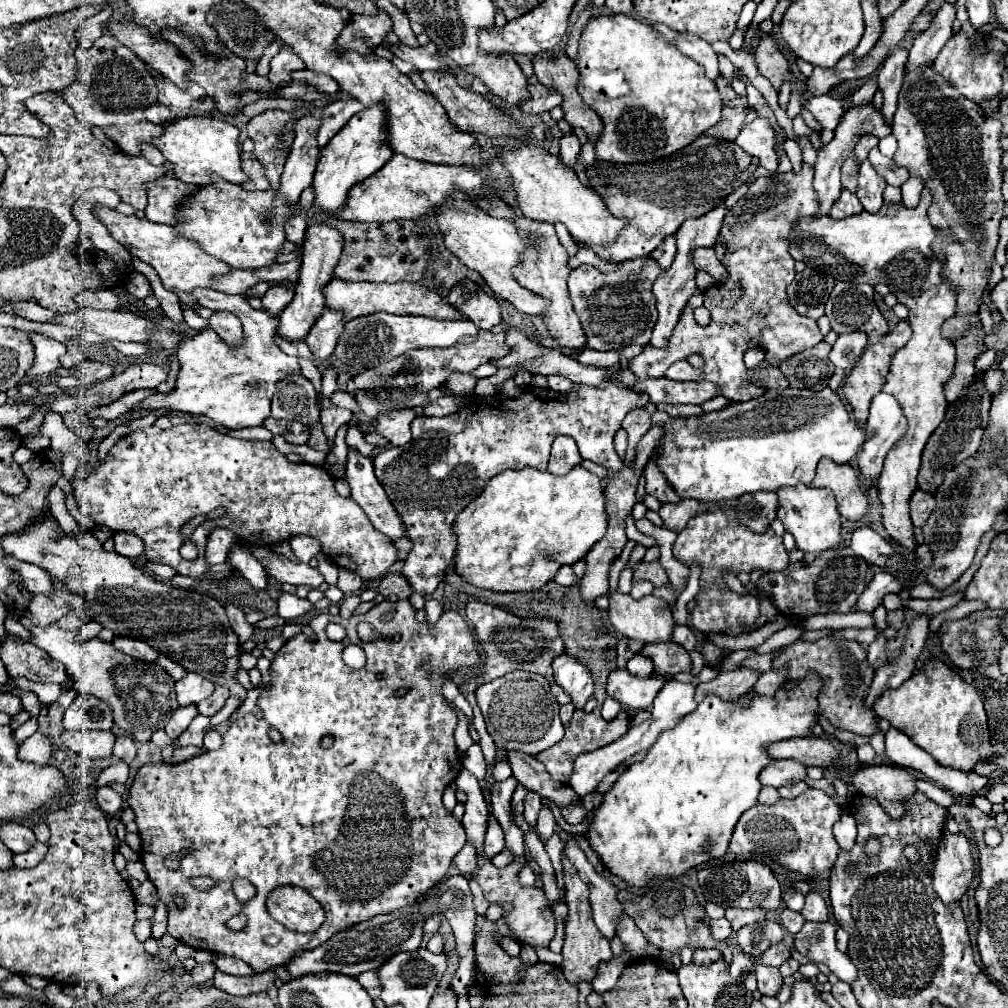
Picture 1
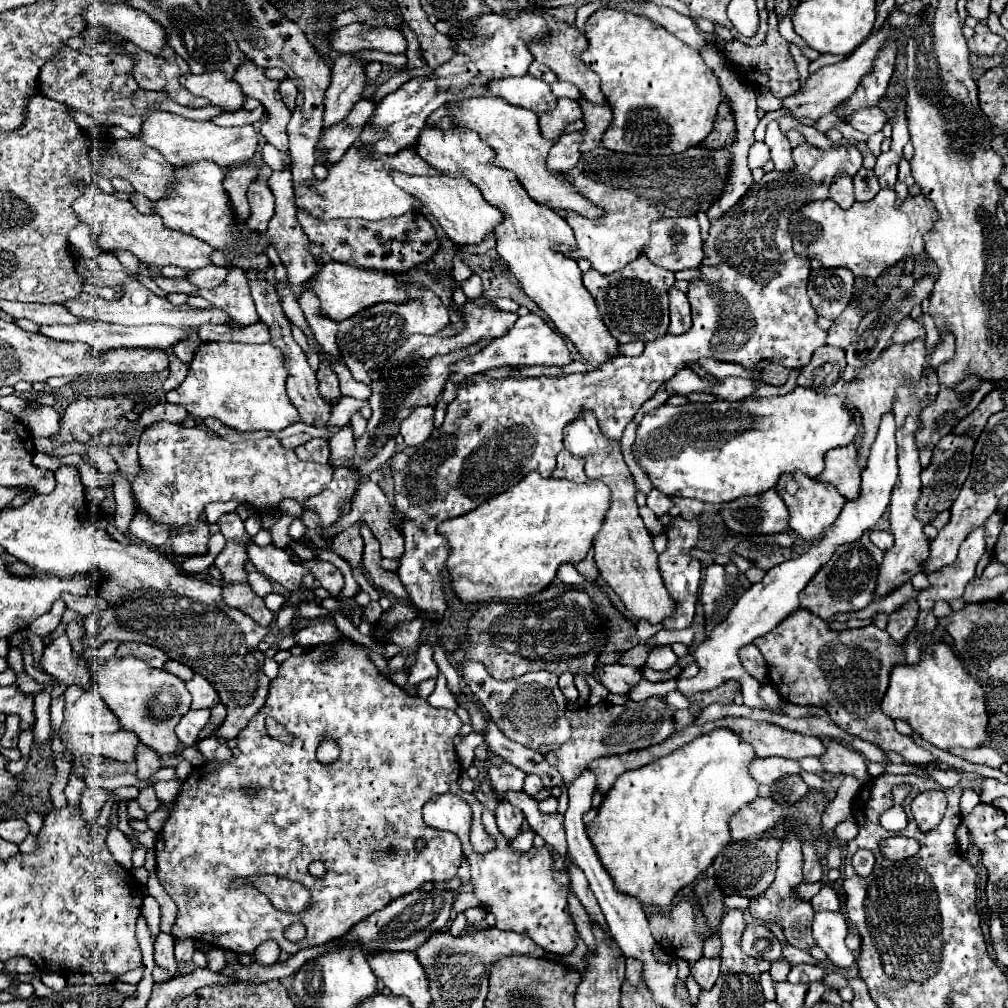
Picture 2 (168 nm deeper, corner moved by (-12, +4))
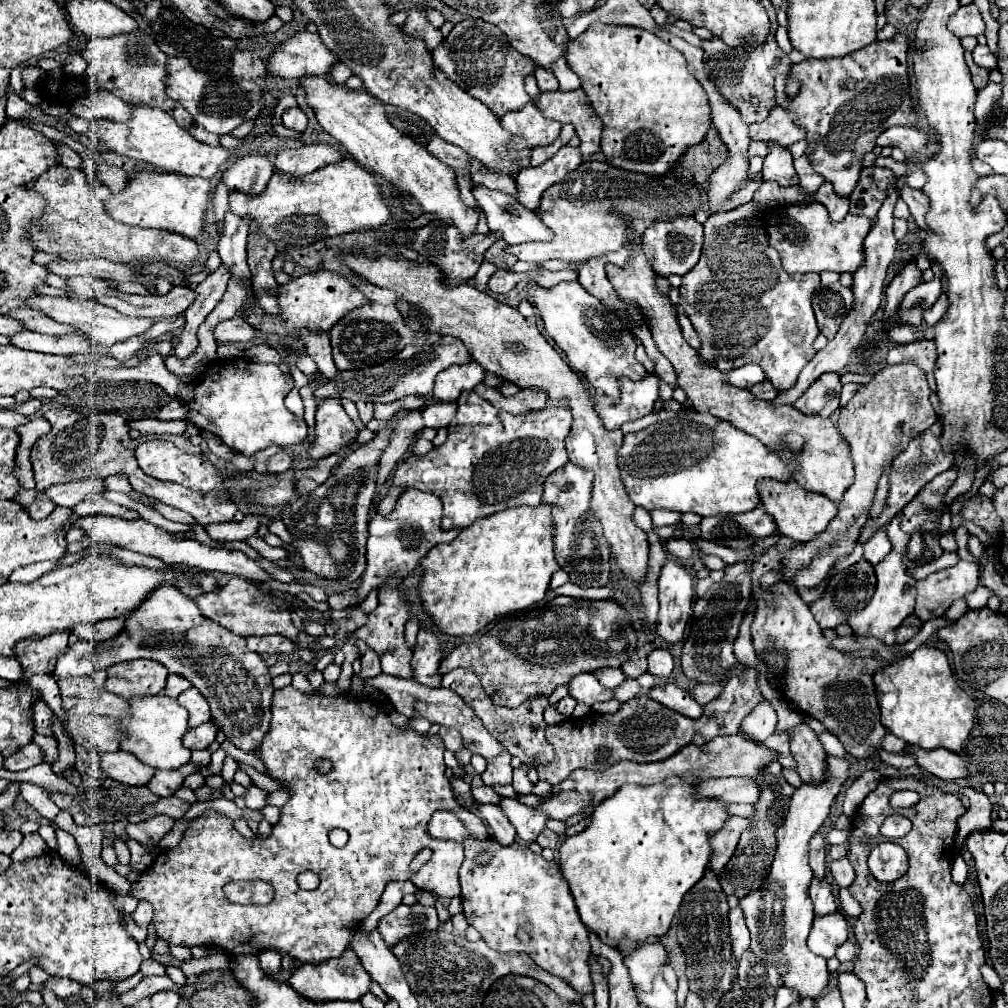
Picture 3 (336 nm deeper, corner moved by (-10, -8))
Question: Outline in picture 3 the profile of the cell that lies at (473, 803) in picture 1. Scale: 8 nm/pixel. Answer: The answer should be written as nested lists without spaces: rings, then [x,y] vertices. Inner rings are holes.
[[[440,810],[432,816],[428,832],[434,838],[464,842],[466,860],[460,870],[464,916],[490,948],[498,952],[524,952],[546,972],[566,980],[576,992],[592,994],[594,986],[590,984],[588,970],[588,930],[576,912],[576,904],[570,896],[568,884],[560,876],[556,862],[544,860],[540,854],[534,854],[522,844],[512,844],[506,848],[496,844],[492,838],[474,840],[466,836],[466,828],[460,824],[460,820],[446,810]],[[450,830],[454,832],[454,838],[448,836]],[[478,852],[488,852],[490,860],[486,864],[476,862]],[[520,930],[530,936],[528,944],[518,940]]]

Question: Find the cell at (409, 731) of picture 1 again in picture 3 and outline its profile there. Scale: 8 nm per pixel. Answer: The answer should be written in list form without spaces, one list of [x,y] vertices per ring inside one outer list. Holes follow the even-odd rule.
[[[286,686],[282,690],[276,690],[274,694],[274,704],[272,704],[272,726],[270,726],[270,732],[266,734],[258,754],[260,758],[264,760],[264,764],[268,766],[268,776],[280,780],[284,784],[284,790],[288,790],[292,794],[292,798],[288,800],[286,806],[282,806],[282,816],[280,816],[280,822],[276,826],[272,826],[272,834],[268,838],[258,838],[254,842],[248,842],[244,840],[232,826],[232,820],[216,810],[210,810],[206,812],[206,816],[202,818],[196,818],[192,820],[192,826],[186,830],[182,842],[172,848],[172,850],[166,850],[162,854],[158,854],[158,858],[154,860],[154,864],[144,870],[136,882],[132,882],[132,888],[130,888],[130,896],[134,896],[136,900],[148,900],[152,904],[152,910],[154,910],[154,916],[152,916],[152,922],[156,926],[156,934],[166,940],[170,946],[172,944],[188,944],[188,946],[200,946],[200,944],[208,944],[208,946],[218,946],[222,950],[226,950],[228,954],[232,956],[238,956],[238,954],[260,954],[262,950],[278,950],[278,952],[288,952],[290,956],[294,956],[296,960],[300,962],[310,962],[310,964],[320,964],[320,962],[326,962],[330,958],[338,958],[346,948],[348,948],[348,942],[352,938],[352,932],[346,928],[352,920],[364,920],[380,902],[380,896],[384,892],[384,886],[386,882],[390,880],[410,880],[416,888],[420,890],[428,890],[428,892],[434,892],[434,896],[444,896],[444,898],[456,898],[460,896],[460,882],[458,882],[458,868],[460,864],[464,862],[464,848],[462,848],[462,842],[456,842],[456,840],[438,840],[438,838],[432,838],[428,834],[428,822],[430,822],[430,816],[440,810],[442,806],[454,806],[454,812],[458,814],[458,818],[472,828],[472,836],[478,838],[478,840],[486,840],[490,834],[488,834],[488,828],[486,824],[470,810],[464,810],[456,800],[454,800],[454,794],[452,794],[452,786],[448,782],[448,778],[444,776],[444,770],[446,770],[446,764],[444,764],[444,742],[440,736],[424,736],[424,734],[418,734],[410,728],[398,728],[390,722],[388,714],[384,712],[382,706],[378,706],[376,702],[370,702],[370,700],[358,700],[358,702],[350,702],[348,698],[344,696],[324,696],[324,694],[314,694],[314,696],[304,696],[302,692],[298,692],[294,686]],[[322,758],[328,758],[332,762],[332,772],[328,774],[320,774],[316,770],[316,764],[322,760]],[[332,828],[344,828],[348,834],[350,834],[350,840],[344,848],[334,848],[330,842],[328,842],[328,832]],[[424,848],[430,848],[434,854],[432,854],[432,860],[428,860],[418,872],[410,872],[410,862],[412,858],[424,850]],[[306,870],[312,870],[320,876],[320,886],[318,890],[312,890],[312,892],[306,892],[298,886],[296,878],[300,872],[306,872]],[[240,880],[262,880],[262,882],[268,882],[272,888],[274,888],[274,900],[270,904],[260,904],[260,906],[242,906],[242,904],[234,904],[226,898],[224,894],[224,886],[230,884],[230,882],[240,882]]]

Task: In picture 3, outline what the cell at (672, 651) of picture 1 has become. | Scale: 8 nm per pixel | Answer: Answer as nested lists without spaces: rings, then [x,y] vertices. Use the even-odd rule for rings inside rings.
[[[600,668],[600,670],[594,670],[592,674],[596,676],[596,680],[598,680],[604,688],[610,688],[610,690],[616,688],[616,686],[620,686],[620,684],[626,680],[620,668]]]

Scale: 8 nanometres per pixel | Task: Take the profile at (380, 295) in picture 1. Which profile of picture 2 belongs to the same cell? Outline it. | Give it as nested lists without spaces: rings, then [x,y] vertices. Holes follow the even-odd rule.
[[[328,262],[322,266],[322,270],[306,282],[308,288],[312,288],[320,298],[320,312],[336,322],[342,322],[350,316],[356,316],[358,312],[378,304],[378,302],[402,302],[408,300],[408,292],[404,292],[404,282],[398,280],[394,274],[376,272],[376,270],[364,270],[348,264]]]

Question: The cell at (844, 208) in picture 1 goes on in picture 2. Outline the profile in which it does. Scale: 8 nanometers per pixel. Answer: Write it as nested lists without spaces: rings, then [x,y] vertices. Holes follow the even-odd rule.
[[[840,174],[836,180],[834,180],[834,184],[832,184],[832,194],[830,194],[830,198],[840,206],[840,208],[850,208],[854,202],[856,202],[856,198],[854,198],[854,186],[852,186],[852,178],[850,176],[844,176],[844,174]]]

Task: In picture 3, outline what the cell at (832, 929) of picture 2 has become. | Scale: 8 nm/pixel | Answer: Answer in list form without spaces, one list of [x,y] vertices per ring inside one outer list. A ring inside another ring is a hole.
[[[832,912],[832,916],[816,916],[808,936],[808,948],[818,956],[832,958],[846,938],[848,922],[840,912]]]

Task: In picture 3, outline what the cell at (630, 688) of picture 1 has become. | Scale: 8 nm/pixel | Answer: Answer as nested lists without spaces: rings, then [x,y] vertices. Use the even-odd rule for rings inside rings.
[[[578,674],[578,676],[574,676],[570,680],[570,684],[568,684],[568,694],[576,702],[584,702],[588,706],[592,706],[596,702],[606,702],[606,700],[612,698],[612,690],[602,688],[592,674]]]

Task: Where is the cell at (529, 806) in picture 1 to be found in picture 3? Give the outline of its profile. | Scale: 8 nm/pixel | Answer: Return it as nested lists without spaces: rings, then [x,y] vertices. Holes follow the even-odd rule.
[[[522,764],[520,768],[514,768],[512,786],[514,786],[514,790],[520,792],[520,794],[530,794],[530,792],[532,792],[532,782],[530,782],[528,776],[526,776],[528,770],[530,770],[530,766],[526,766],[526,764]]]

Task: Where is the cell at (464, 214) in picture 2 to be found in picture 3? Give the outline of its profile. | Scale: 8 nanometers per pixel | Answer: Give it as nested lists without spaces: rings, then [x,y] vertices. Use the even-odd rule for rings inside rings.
[[[304,76],[298,82],[300,88],[306,90],[306,102],[314,110],[318,124],[332,138],[336,138],[358,164],[376,172],[378,176],[384,176],[400,192],[410,194],[424,208],[424,212],[432,210],[436,212],[438,220],[452,220],[464,236],[476,232],[478,210],[466,208],[462,204],[460,192],[456,188],[454,170],[448,164],[440,162],[436,156],[432,156],[424,144],[396,130],[388,122],[384,104],[380,100],[374,100],[374,96],[370,96],[364,88],[350,90],[342,86],[332,86],[330,82],[320,80],[318,76]]]

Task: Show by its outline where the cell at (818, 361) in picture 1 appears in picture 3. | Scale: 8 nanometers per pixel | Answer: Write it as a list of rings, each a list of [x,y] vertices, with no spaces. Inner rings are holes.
[[[834,372],[822,374],[810,388],[796,400],[794,408],[800,412],[830,418],[840,408],[840,376]]]

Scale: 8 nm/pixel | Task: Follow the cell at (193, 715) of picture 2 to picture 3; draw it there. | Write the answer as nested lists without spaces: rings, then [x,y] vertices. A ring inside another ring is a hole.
[[[206,722],[196,728],[190,728],[184,736],[184,746],[190,750],[206,750],[216,738],[216,730],[218,726],[214,722]]]

